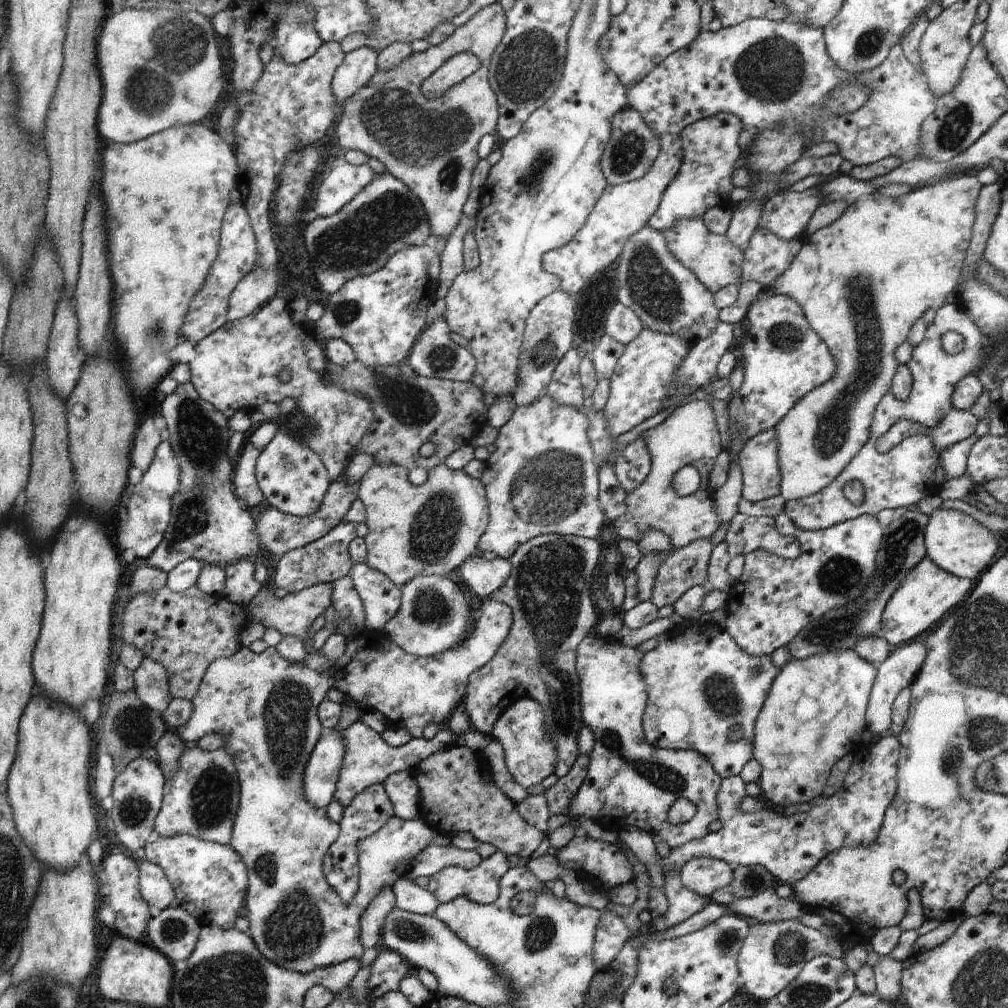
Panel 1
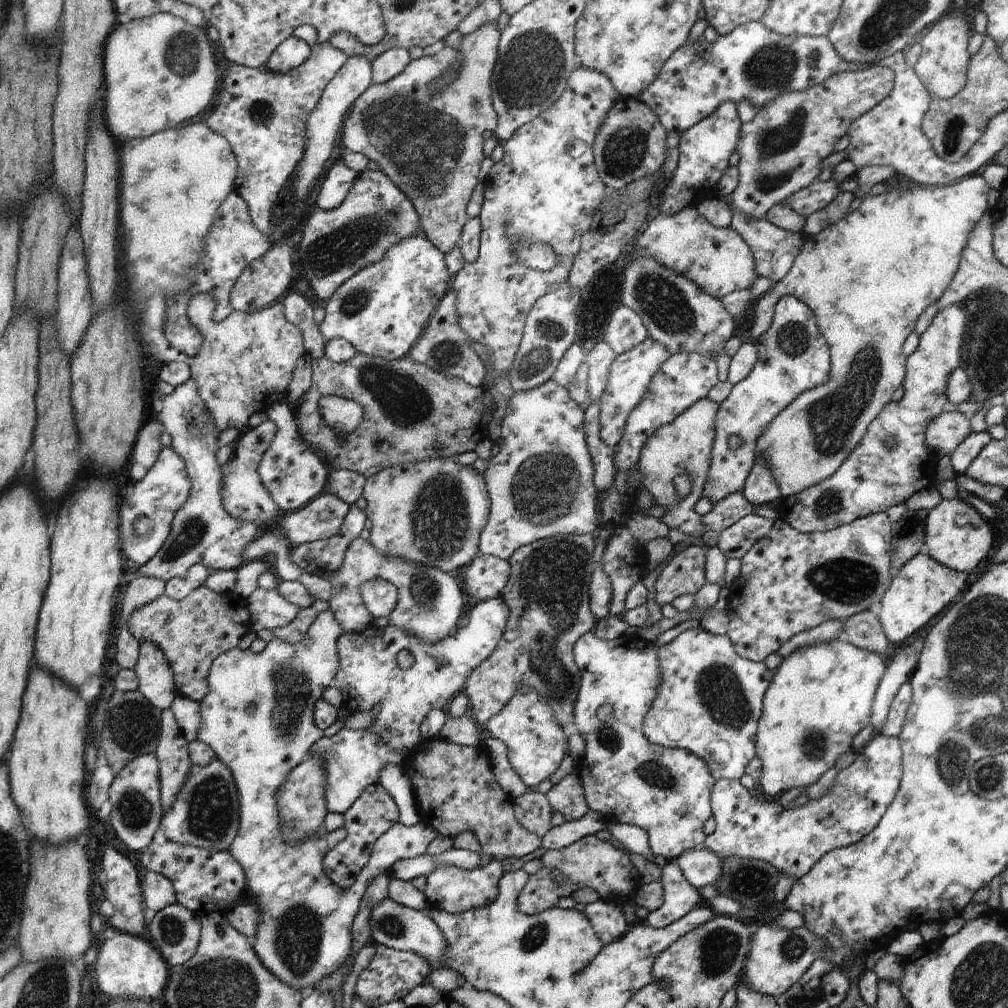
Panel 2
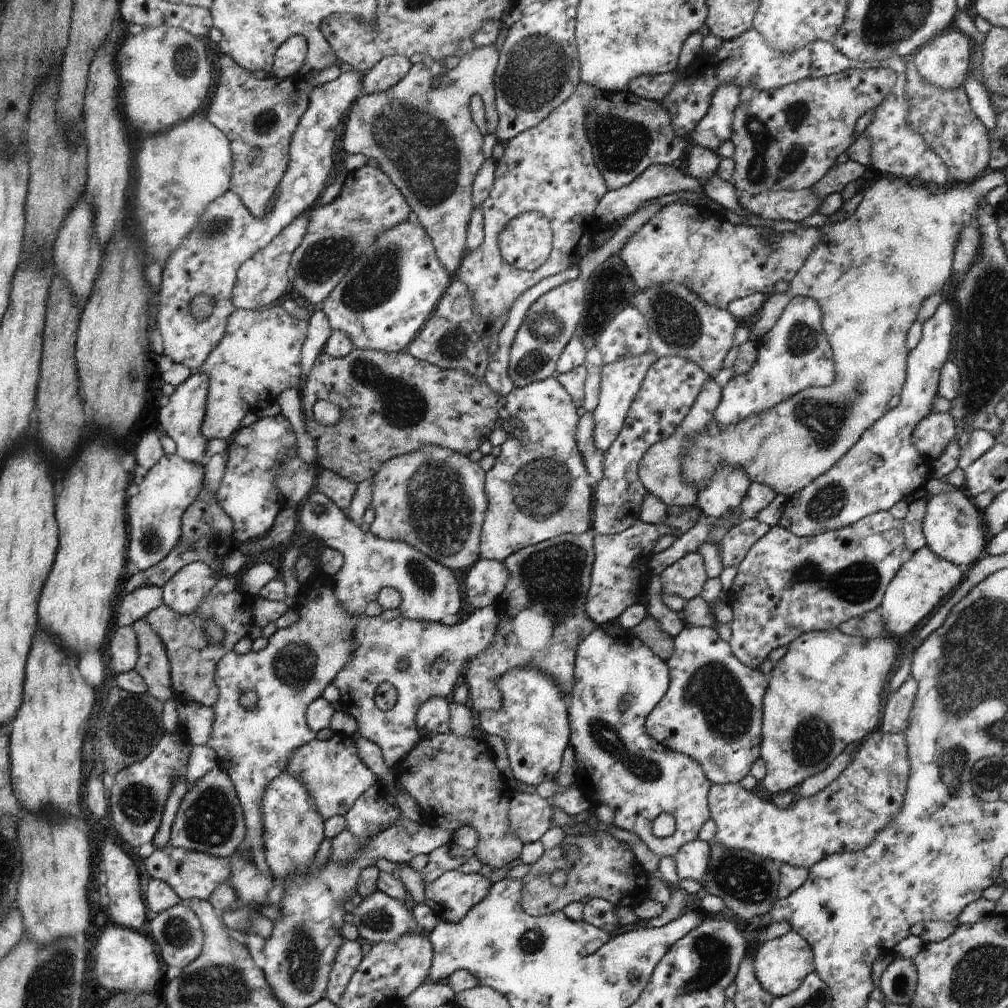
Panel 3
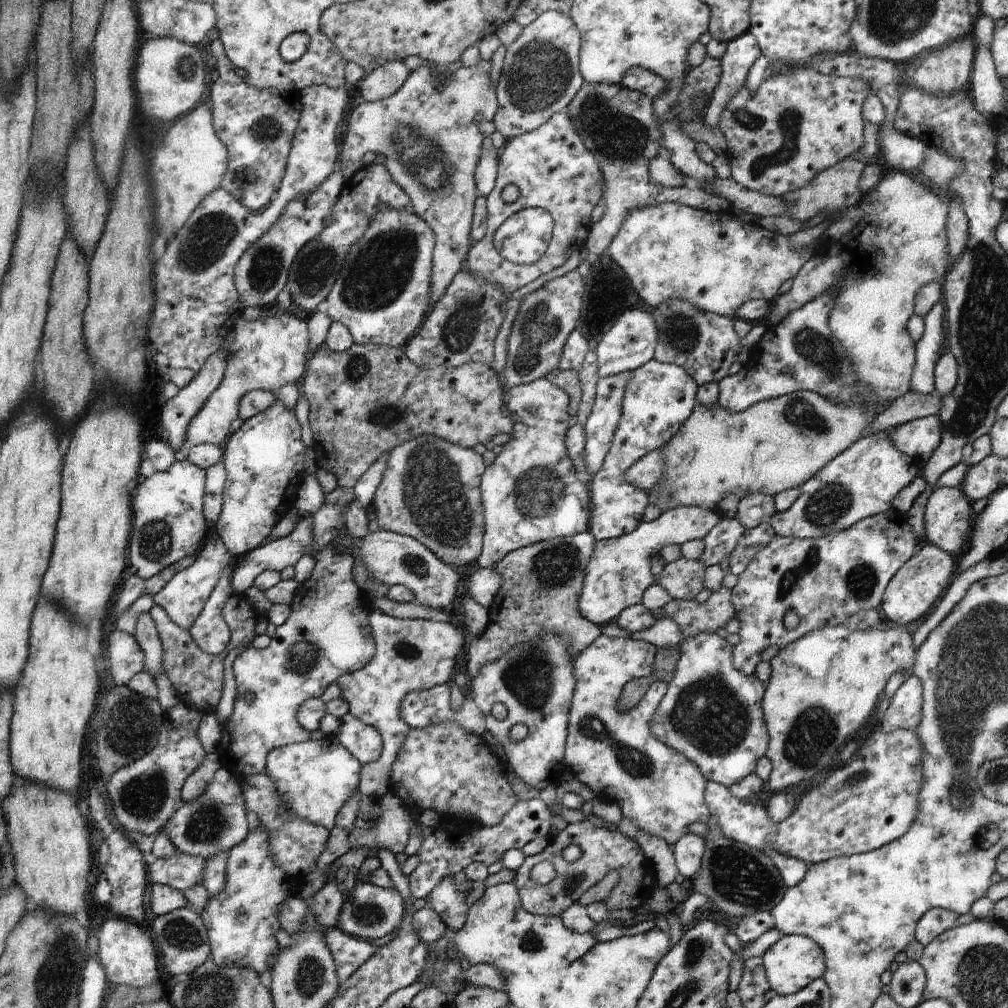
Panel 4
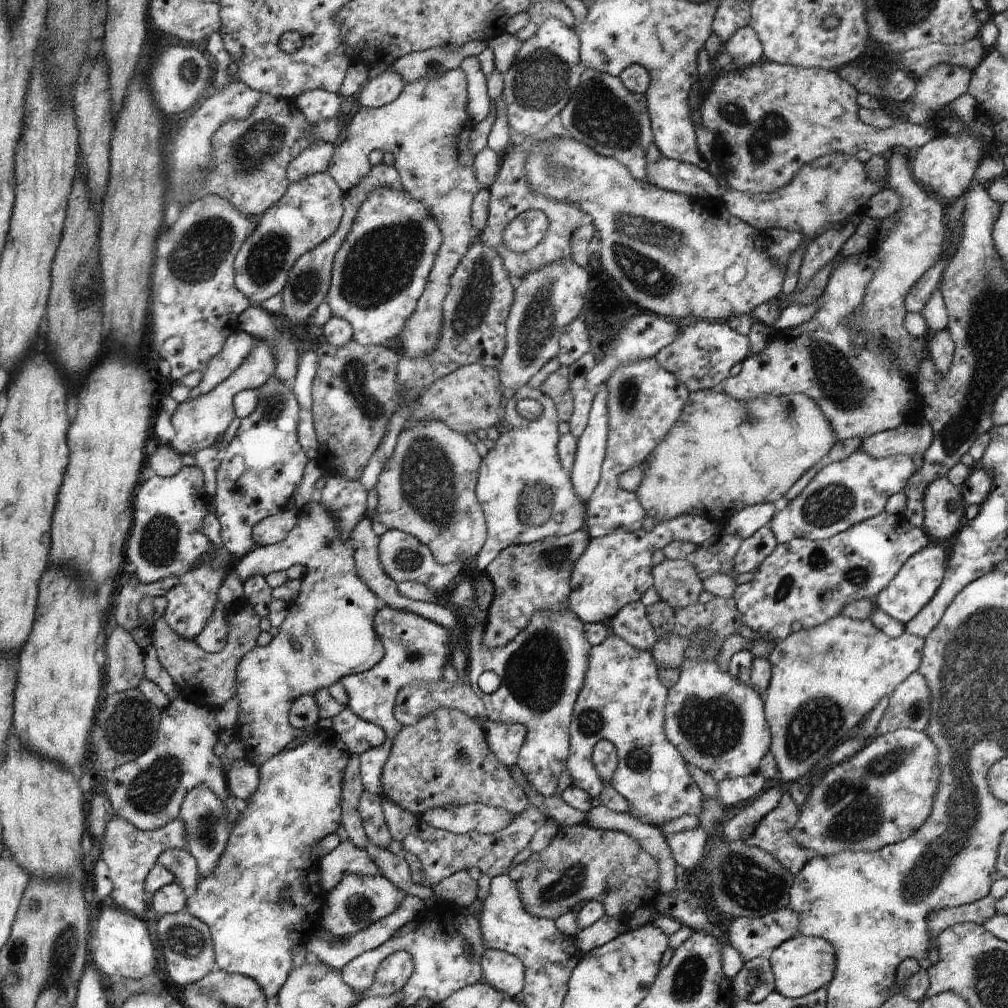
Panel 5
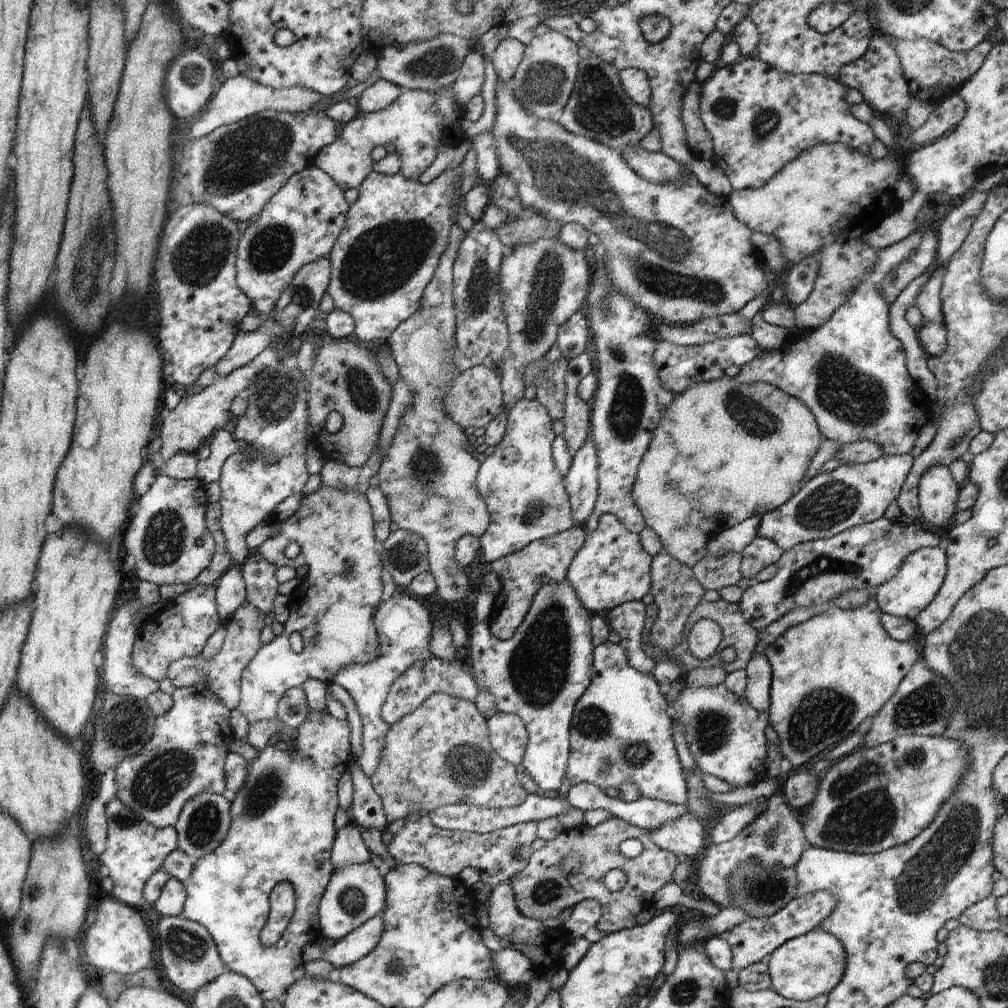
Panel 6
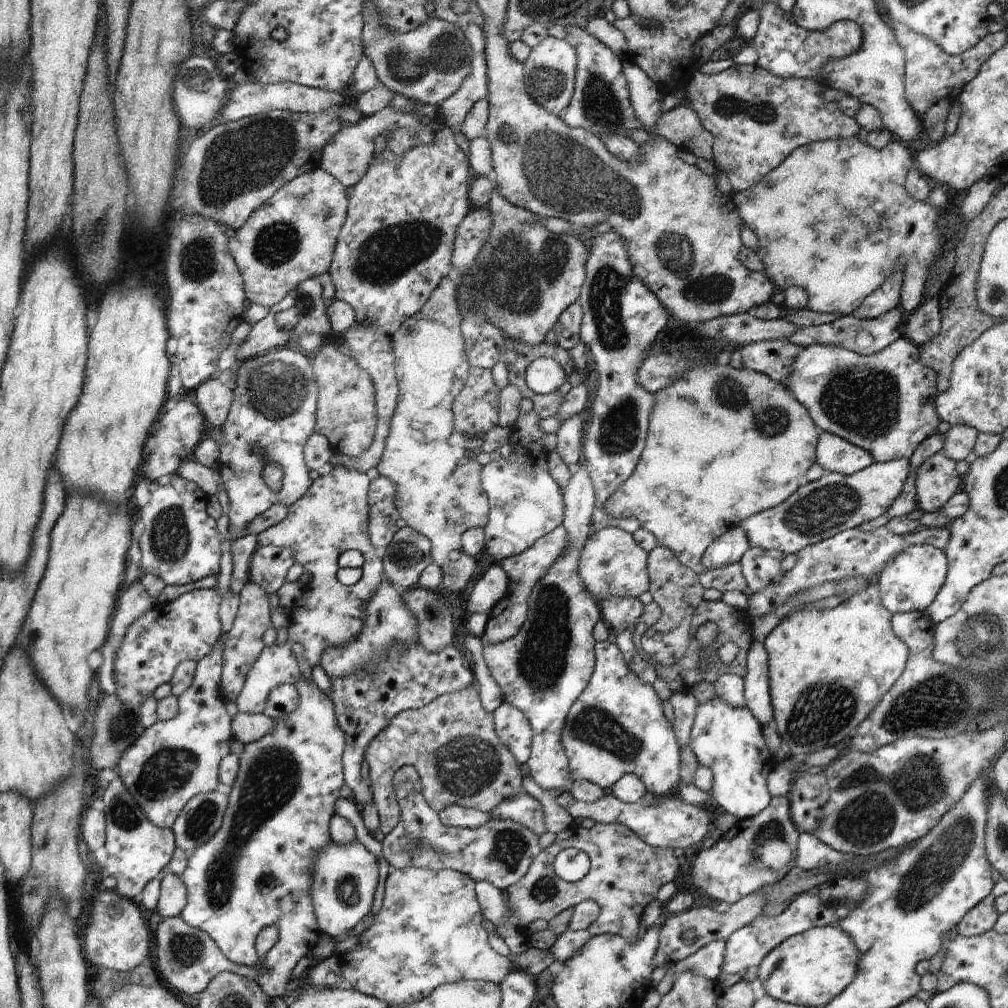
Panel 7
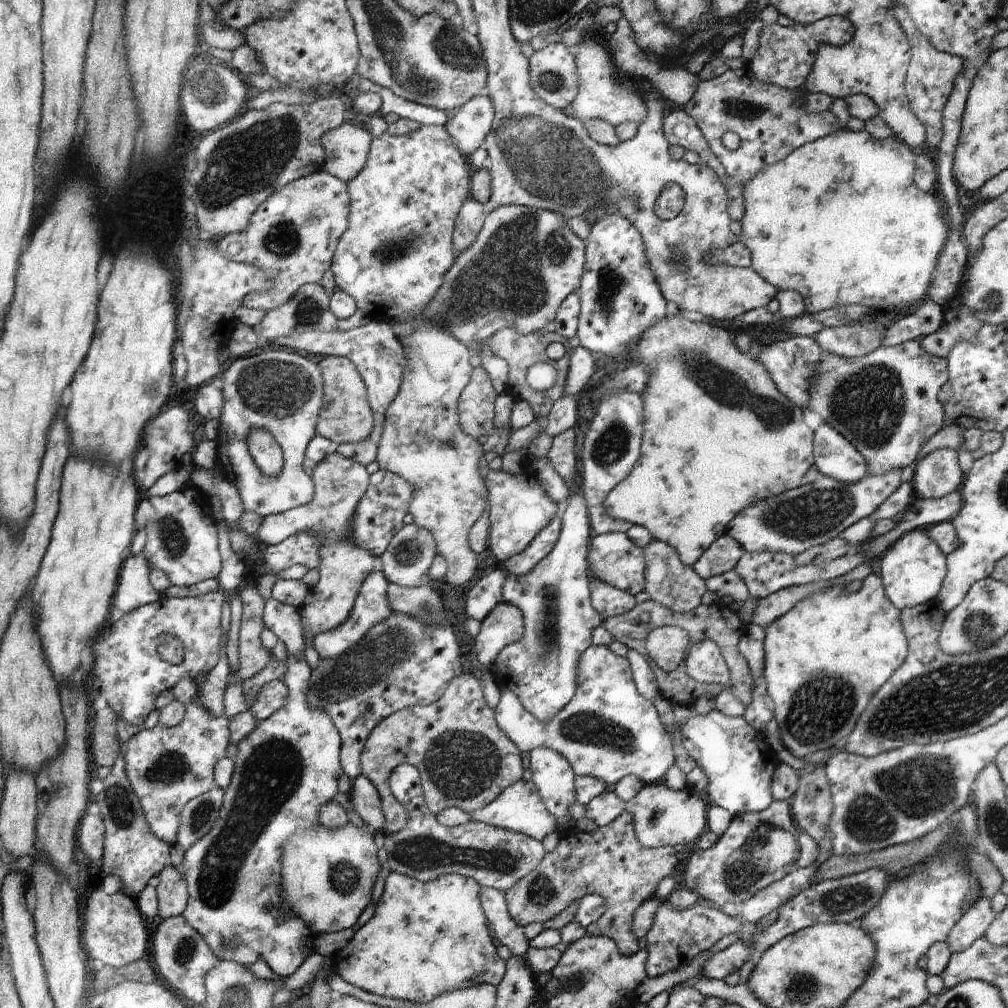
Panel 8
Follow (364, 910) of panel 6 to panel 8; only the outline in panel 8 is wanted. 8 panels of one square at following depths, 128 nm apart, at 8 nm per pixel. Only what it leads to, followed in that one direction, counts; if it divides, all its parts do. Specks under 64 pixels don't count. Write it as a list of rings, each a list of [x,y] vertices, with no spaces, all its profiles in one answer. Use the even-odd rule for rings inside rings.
[[[348,822],[343,828],[338,829],[326,829],[323,825],[318,824],[312,829],[298,829],[289,837],[287,844],[284,848],[283,855],[283,898],[285,908],[284,911],[288,911],[291,915],[300,916],[306,925],[312,930],[312,933],[316,936],[327,933],[338,933],[342,930],[351,928],[356,924],[361,914],[368,907],[368,904],[372,903],[372,892],[375,885],[376,877],[380,871],[380,864],[377,858],[378,849],[374,843],[374,831],[370,826],[364,831],[358,826]]]

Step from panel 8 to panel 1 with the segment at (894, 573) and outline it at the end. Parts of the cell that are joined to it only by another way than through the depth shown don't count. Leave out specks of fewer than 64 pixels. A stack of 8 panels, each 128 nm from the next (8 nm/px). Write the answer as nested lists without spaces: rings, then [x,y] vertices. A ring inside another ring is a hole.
[[[927,556],[924,557],[902,580],[902,584],[896,588],[884,606],[882,622],[880,622],[879,636],[885,638],[888,644],[900,646],[904,642],[910,642],[912,638],[926,632],[934,622],[940,620],[950,608],[955,608],[965,599],[973,589],[971,580],[954,576],[942,570]]]

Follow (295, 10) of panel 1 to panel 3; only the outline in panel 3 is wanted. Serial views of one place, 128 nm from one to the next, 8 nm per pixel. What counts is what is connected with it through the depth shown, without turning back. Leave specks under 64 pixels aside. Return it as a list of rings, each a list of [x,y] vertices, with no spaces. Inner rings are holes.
[[[292,35],[278,47],[272,74],[280,79],[294,76],[305,66],[306,58],[307,40],[302,35]]]

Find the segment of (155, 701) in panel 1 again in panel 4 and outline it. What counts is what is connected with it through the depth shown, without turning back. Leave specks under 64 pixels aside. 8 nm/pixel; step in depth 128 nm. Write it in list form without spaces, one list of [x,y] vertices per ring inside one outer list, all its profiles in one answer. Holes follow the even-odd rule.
[[[142,612],[137,618],[136,634],[133,636],[145,654],[144,671],[150,676],[158,676],[162,668],[162,643],[155,622],[149,612]]]

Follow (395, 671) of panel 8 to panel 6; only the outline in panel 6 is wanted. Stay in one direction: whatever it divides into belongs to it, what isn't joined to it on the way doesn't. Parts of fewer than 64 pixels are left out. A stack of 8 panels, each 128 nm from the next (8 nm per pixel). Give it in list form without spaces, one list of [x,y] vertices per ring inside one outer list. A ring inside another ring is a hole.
[[[432,656],[428,660],[418,660],[412,666],[408,666],[408,670],[394,680],[394,684],[390,687],[388,696],[382,706],[380,716],[382,716],[382,720],[386,724],[394,724],[402,719],[403,716],[414,712],[425,700],[428,700],[430,695],[444,693],[448,696],[475,702],[478,692],[479,688],[475,678],[464,670],[458,660]],[[354,759],[348,760],[348,770],[353,781],[353,802],[349,808],[349,820],[358,828],[380,830],[384,833],[387,830],[388,822],[384,816],[382,800],[376,794],[370,778],[360,770],[360,764]]]

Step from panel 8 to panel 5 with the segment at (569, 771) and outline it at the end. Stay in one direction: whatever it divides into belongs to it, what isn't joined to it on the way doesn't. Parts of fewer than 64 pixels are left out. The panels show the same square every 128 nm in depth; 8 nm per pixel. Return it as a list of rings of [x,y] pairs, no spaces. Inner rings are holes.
[[[606,383],[599,384],[595,390],[586,428],[578,439],[576,456],[570,482],[578,500],[585,504],[598,486],[601,466],[606,456],[608,440],[608,409],[606,408]],[[569,606],[556,612],[540,610],[534,612],[528,626],[502,648],[486,648],[482,644],[484,629],[485,624],[477,622],[469,635],[466,681],[484,703],[488,719],[504,724],[520,723],[526,727],[527,735],[518,751],[516,764],[534,790],[544,797],[552,796],[561,773],[566,770],[569,726],[588,670],[588,652],[592,646],[584,634],[584,623]],[[485,670],[500,676],[500,687],[491,694],[478,687],[478,677]]]

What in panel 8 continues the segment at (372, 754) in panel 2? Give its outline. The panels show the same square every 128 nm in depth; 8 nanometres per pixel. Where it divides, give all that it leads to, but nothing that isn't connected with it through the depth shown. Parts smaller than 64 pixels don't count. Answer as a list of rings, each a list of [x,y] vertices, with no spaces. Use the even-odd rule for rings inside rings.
[[[288,655],[286,660],[287,670],[284,679],[282,680],[289,691],[289,696],[286,705],[281,710],[274,712],[267,720],[260,721],[259,724],[238,743],[238,754],[233,757],[235,770],[231,779],[231,784],[224,789],[224,801],[220,815],[211,832],[204,836],[200,841],[196,842],[184,854],[184,863],[180,871],[183,874],[187,885],[189,895],[186,909],[181,915],[188,925],[196,930],[208,944],[212,953],[220,960],[233,961],[243,966],[251,966],[258,960],[263,960],[276,976],[281,980],[286,980],[296,973],[296,970],[313,954],[315,953],[314,940],[317,938],[312,933],[312,930],[306,925],[306,922],[297,915],[291,915],[285,908],[283,898],[283,855],[284,848],[289,840],[289,837],[298,829],[312,829],[319,824],[319,809],[328,802],[334,801],[338,794],[338,782],[342,777],[343,769],[340,763],[340,754],[342,749],[341,739],[332,723],[331,717],[321,709],[312,709],[307,702],[307,695],[311,688],[311,672],[305,660],[299,660],[291,655]]]

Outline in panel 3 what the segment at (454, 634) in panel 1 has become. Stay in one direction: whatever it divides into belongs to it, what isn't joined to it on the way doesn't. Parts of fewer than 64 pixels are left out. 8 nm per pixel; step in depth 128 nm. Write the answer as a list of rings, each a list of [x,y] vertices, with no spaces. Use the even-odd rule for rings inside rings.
[[[313,490],[306,496],[306,499],[300,502],[298,506],[300,525],[300,542],[309,542],[316,540],[322,547],[334,548],[338,552],[342,552],[344,556],[344,564],[342,568],[332,575],[334,584],[334,596],[338,600],[338,604],[356,618],[370,618],[379,616],[384,608],[378,604],[378,592],[384,587],[392,587],[400,592],[402,596],[402,604],[398,607],[398,612],[402,617],[408,619],[421,619],[424,622],[440,622],[444,617],[457,615],[462,608],[462,590],[458,590],[456,577],[451,569],[442,566],[442,564],[428,558],[425,554],[418,552],[416,548],[412,548],[410,544],[402,542],[402,540],[384,540],[376,538],[372,532],[363,532],[359,526],[356,526],[328,496]]]

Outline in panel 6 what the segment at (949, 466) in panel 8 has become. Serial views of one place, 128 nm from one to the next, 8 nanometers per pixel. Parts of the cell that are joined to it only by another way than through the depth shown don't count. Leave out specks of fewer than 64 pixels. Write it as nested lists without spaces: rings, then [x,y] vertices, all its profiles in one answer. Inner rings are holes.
[[[932,466],[920,478],[918,484],[919,507],[922,517],[928,524],[944,528],[950,522],[950,518],[956,513],[956,500],[962,485],[956,483],[950,470],[946,466]]]

